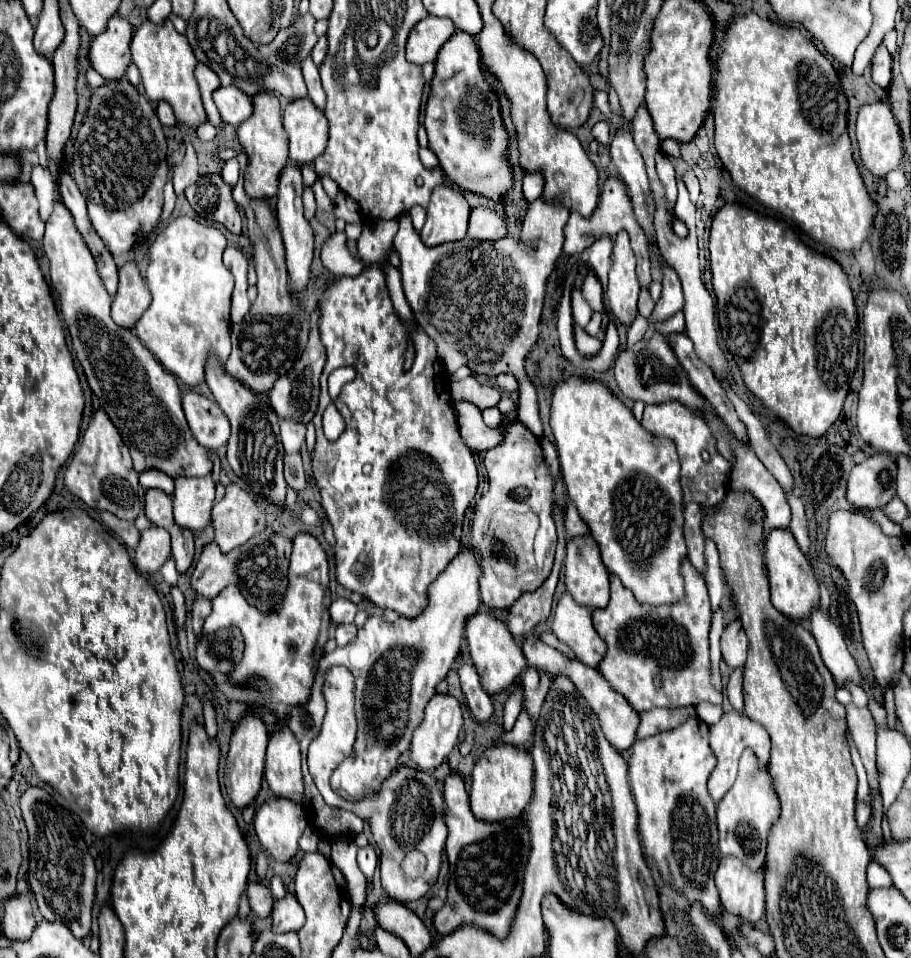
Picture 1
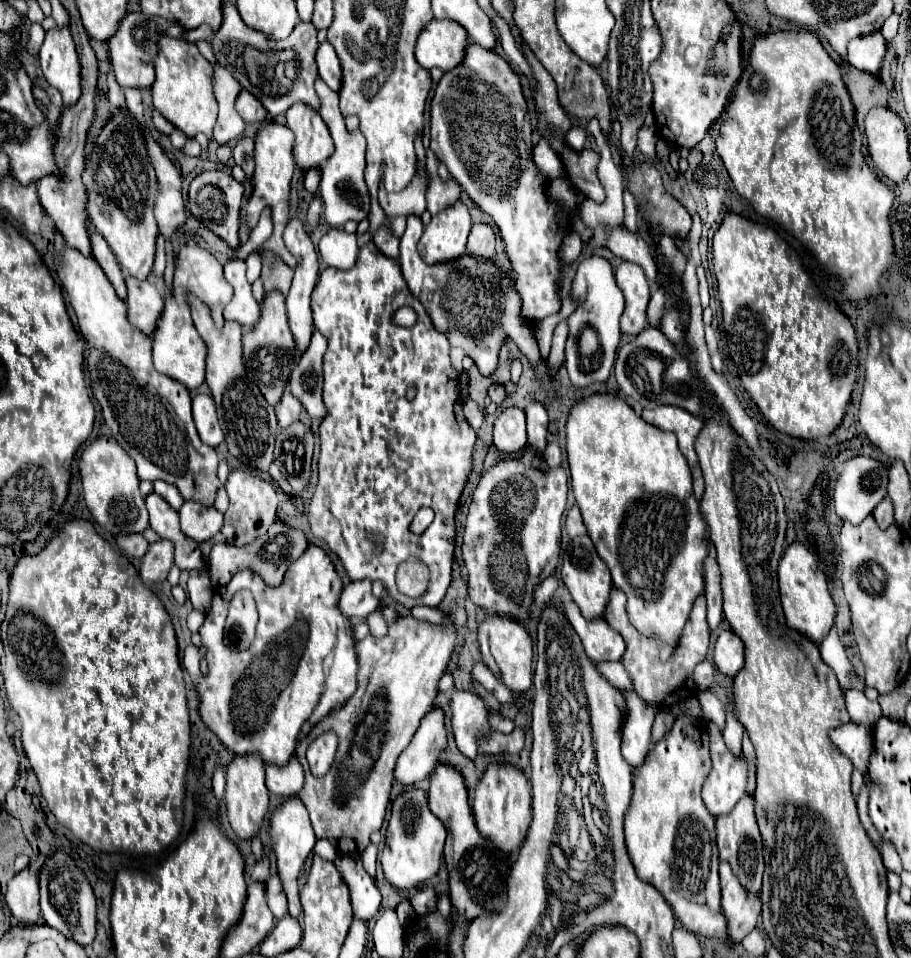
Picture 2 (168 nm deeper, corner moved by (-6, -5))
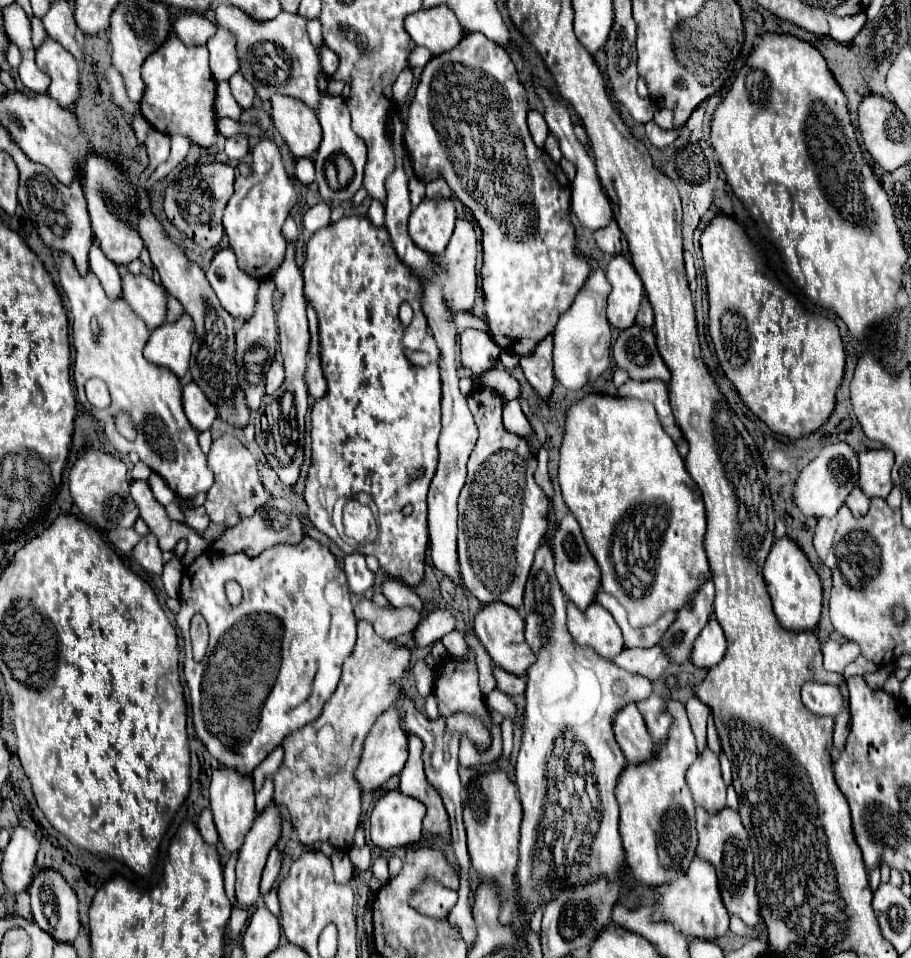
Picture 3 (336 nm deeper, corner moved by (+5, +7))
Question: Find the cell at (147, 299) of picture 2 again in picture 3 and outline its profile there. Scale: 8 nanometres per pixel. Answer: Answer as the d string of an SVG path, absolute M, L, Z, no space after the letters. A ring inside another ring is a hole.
M145 274L123 276L123 298L131 310L147 324L149 330L155 330L165 320L165 290L155 284Z

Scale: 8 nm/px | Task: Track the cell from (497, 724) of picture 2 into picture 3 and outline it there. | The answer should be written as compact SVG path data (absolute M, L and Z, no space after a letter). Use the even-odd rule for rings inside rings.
M509 716L503 718L501 730L503 730L503 756L509 758L509 754L513 750L513 720Z

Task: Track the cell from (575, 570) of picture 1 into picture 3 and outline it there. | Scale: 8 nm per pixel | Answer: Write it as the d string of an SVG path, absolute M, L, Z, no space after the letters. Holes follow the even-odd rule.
M567 514L561 522L559 522L559 528L555 532L555 536L551 538L551 550L553 550L553 556L555 556L555 574L557 574L557 580L565 592L565 596L575 602L581 610L585 610L597 590L599 590L599 582L601 582L601 570L595 562L595 558L589 554L587 550L587 544L583 540L583 534L579 530L579 524L575 520L573 514Z

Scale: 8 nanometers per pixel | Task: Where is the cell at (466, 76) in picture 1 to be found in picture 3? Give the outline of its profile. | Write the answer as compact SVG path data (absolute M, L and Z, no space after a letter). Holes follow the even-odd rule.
M465 34L465 38L449 52L435 56L429 60L429 64L425 66L423 74L421 74L421 82L417 86L415 98L409 106L409 118L407 118L407 130L403 134L405 144L411 152L411 160L413 160L413 168L415 174L419 178L423 178L425 182L429 182L431 178L437 178L439 172L443 172L447 184L451 186L451 190L455 192L455 196L473 212L475 220L479 222L481 230L483 230L483 294L485 294L485 314L487 314L487 322L491 328L491 338L505 350L517 356L527 356L529 352L533 352L533 348L537 346L537 342L541 342L541 338L545 338L547 334L553 332L559 316L571 306L577 290L583 286L585 278L589 276L589 260L577 250L577 242L575 242L575 228L571 224L569 218L569 202L571 202L571 182L567 180L567 176L563 174L561 166L557 166L547 152L537 150L537 146L533 146L533 140L529 138L529 130L525 124L525 88L519 84L517 78L517 70L509 58L509 54L505 52L503 46L499 46L497 42L485 38L483 34Z

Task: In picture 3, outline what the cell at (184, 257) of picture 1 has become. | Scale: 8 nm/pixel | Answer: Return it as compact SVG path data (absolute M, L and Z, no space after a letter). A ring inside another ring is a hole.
M181 314L173 324L161 324L151 332L145 346L145 358L155 366L173 370L181 378L189 370L193 340L193 318L189 318L189 314Z

